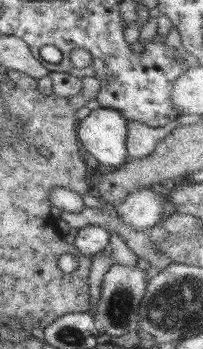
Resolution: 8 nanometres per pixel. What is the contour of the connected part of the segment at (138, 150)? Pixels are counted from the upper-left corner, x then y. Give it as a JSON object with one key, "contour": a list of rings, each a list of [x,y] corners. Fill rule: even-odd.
{"contour":[[[127,121],[125,147],[128,158],[141,159],[154,150],[154,145],[165,137],[174,127],[176,121],[170,121],[166,126],[151,127],[141,122]]]}

